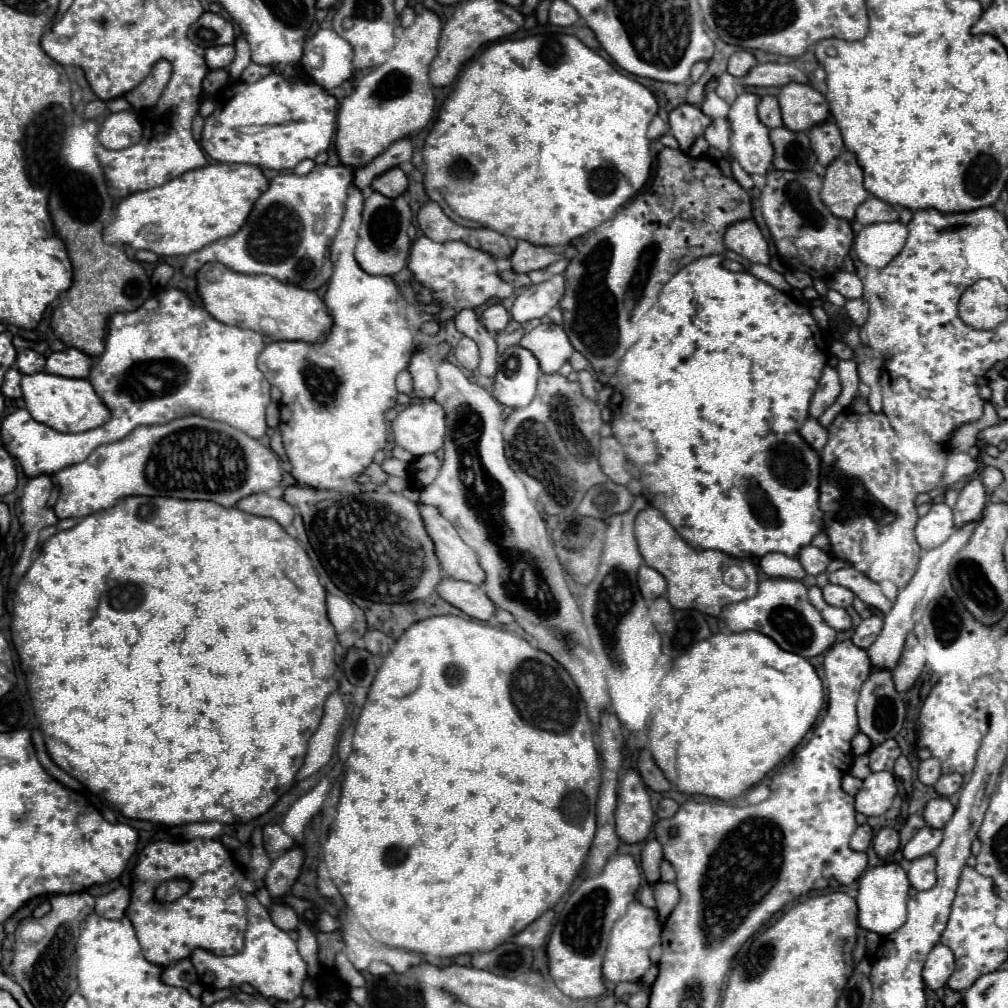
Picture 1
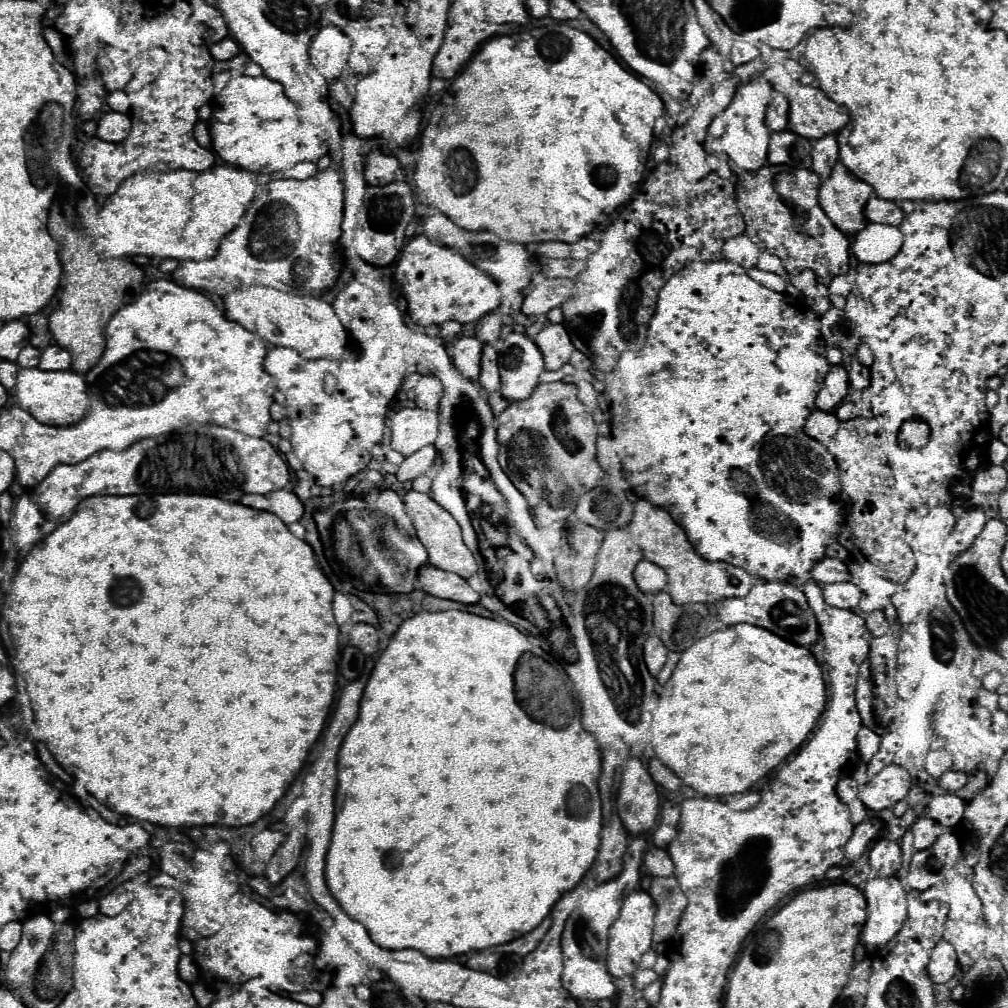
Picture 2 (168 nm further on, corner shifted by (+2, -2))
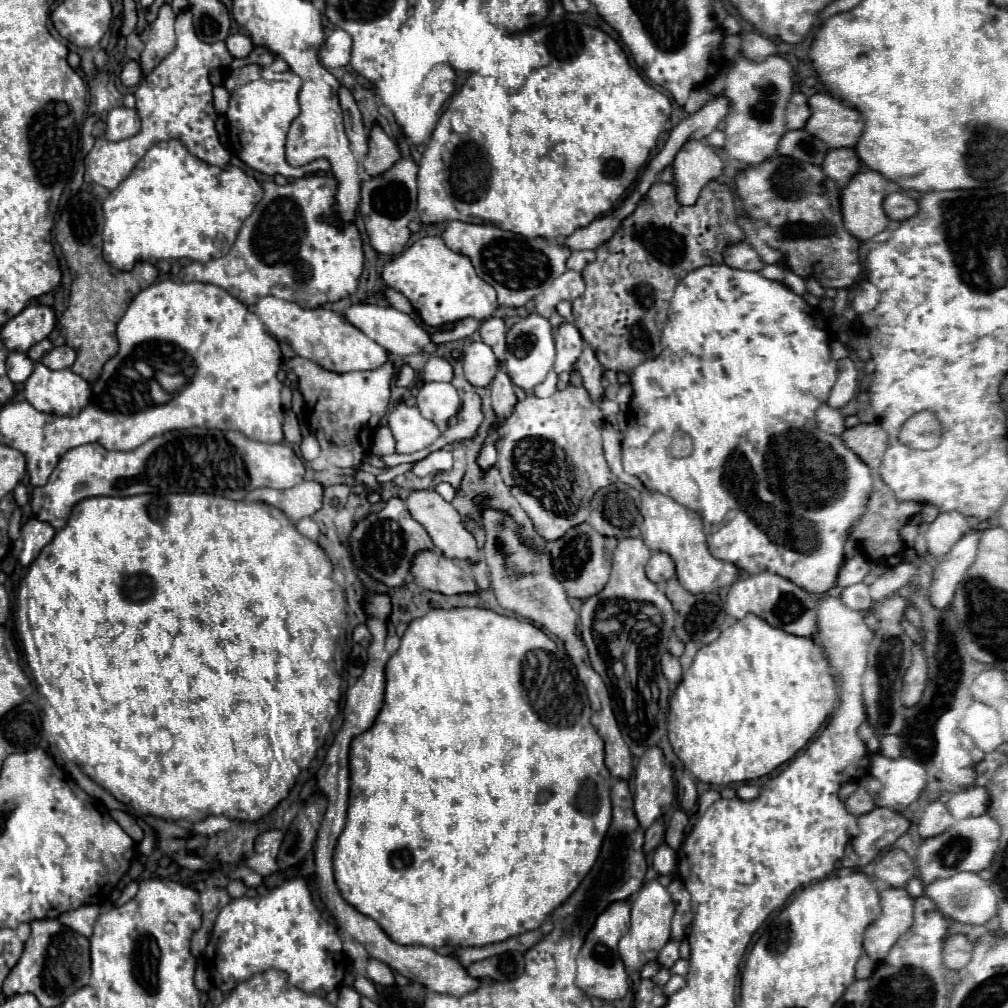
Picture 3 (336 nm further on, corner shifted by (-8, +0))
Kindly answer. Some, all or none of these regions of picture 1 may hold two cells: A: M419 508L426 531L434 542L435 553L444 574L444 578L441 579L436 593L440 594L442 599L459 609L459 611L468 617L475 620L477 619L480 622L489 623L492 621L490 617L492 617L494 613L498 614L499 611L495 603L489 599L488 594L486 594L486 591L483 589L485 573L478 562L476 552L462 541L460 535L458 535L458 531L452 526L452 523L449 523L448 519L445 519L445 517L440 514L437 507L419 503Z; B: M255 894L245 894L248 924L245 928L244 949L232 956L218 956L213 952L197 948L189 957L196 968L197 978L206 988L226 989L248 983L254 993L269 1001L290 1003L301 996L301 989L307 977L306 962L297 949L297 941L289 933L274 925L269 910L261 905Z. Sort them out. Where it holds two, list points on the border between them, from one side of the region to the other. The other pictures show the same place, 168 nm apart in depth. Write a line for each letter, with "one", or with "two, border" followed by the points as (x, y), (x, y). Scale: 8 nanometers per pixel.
A: two, border (444, 577), (465, 580), (482, 586)
B: one

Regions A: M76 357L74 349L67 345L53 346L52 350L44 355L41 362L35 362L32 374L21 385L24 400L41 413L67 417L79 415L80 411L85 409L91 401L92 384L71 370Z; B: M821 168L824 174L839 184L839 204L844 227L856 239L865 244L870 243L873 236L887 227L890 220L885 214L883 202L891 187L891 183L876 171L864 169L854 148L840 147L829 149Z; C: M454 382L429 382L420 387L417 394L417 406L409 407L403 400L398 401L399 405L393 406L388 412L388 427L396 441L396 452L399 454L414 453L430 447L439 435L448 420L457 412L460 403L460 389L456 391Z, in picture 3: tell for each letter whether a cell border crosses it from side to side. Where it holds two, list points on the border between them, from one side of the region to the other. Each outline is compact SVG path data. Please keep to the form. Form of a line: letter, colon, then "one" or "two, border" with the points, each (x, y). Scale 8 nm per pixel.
A: two, border (41, 363), (52, 369), (70, 368)
B: two, border (863, 169), (858, 170), (840, 189)
C: two, border (417, 406), (417, 409), (426, 418), (441, 429)

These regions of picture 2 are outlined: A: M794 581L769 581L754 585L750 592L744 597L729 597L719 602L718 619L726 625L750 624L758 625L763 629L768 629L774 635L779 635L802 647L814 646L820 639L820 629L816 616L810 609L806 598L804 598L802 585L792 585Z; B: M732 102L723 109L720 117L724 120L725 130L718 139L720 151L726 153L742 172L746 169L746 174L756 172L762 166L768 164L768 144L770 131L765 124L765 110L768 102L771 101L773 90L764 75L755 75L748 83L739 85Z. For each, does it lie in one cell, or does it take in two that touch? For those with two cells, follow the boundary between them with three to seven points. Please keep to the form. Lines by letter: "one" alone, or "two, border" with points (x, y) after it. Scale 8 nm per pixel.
A: one
B: one

